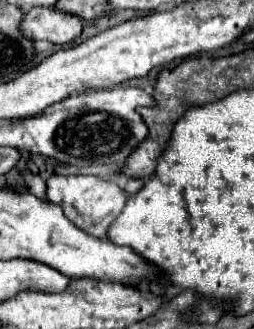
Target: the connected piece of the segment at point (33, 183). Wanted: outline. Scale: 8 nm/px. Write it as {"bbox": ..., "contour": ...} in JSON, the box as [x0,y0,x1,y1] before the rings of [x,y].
{"bbox":[21,170,45,198],"contour":[[[21,170],[21,176],[23,176],[23,180],[27,184],[27,190],[31,194],[35,194],[37,198],[45,198],[45,180],[41,176],[33,174],[31,170]]]}

